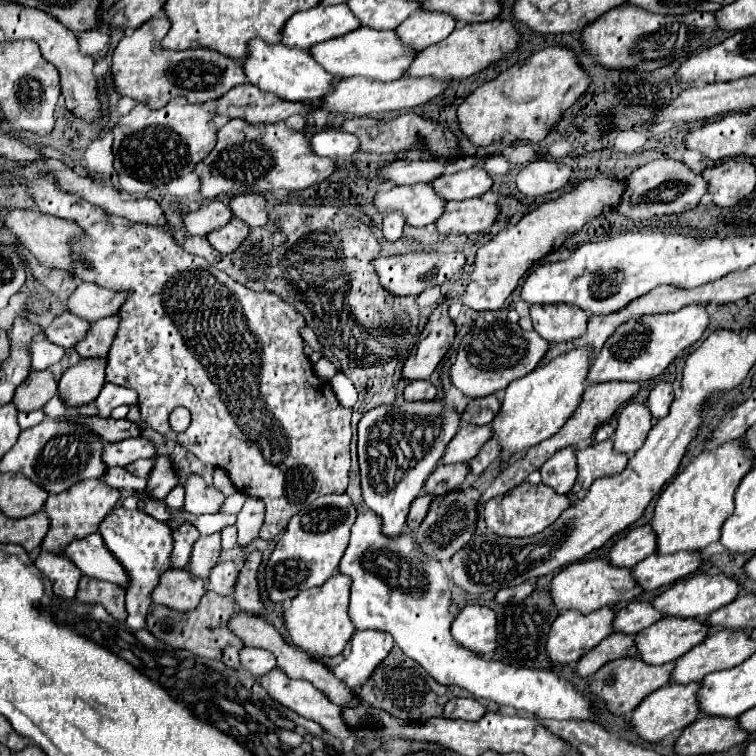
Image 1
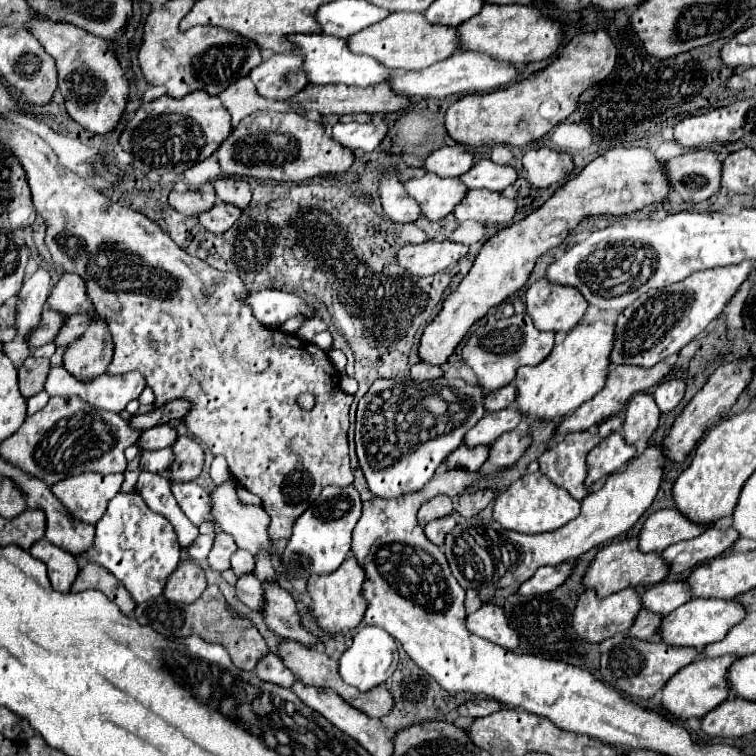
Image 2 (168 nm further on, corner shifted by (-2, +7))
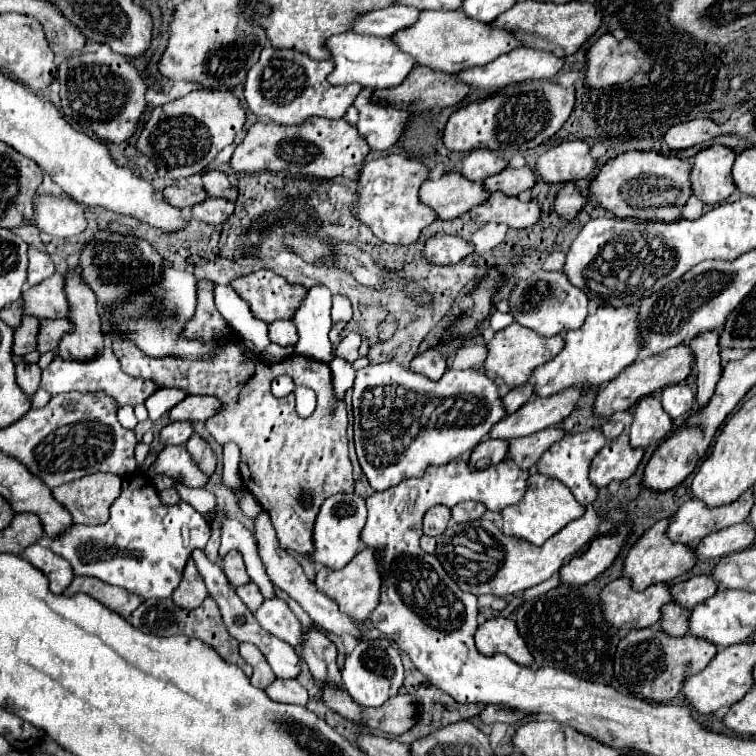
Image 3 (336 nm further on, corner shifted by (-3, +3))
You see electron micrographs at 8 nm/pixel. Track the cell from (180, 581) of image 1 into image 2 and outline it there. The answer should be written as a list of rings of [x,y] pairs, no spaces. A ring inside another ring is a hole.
[[[181,561],[179,567],[177,567],[177,571],[171,573],[163,595],[165,595],[169,601],[175,601],[175,603],[193,603],[193,601],[205,591],[205,587],[207,587],[205,571],[203,571],[195,561]]]

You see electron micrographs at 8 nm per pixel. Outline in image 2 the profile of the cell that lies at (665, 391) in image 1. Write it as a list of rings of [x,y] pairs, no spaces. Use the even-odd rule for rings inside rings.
[[[667,379],[655,387],[655,403],[661,409],[661,413],[673,411],[685,395],[685,381],[683,379]]]

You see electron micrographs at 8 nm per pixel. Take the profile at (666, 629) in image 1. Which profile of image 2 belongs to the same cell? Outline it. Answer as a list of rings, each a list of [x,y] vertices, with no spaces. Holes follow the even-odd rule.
[[[695,597],[689,603],[675,609],[671,615],[663,617],[663,623],[661,623],[663,643],[703,649],[705,645],[723,639],[731,631],[731,627],[743,621],[745,613],[747,613],[745,607],[739,605],[735,599],[727,601],[727,599],[717,599],[717,597]]]

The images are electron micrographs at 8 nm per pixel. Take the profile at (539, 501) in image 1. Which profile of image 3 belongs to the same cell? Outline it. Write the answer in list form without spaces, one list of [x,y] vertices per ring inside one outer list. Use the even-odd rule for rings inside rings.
[[[532,475],[528,477],[528,489],[524,493],[524,499],[520,499],[520,503],[516,503],[514,507],[504,507],[502,531],[504,535],[514,535],[534,545],[542,545],[562,527],[566,527],[570,521],[582,515],[584,515],[584,507],[574,499],[574,495],[564,483],[558,483],[556,479],[544,475]]]

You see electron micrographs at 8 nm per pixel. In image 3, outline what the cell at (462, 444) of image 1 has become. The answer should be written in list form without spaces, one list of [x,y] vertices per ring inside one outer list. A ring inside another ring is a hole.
[[[572,389],[572,391],[562,391],[562,395],[552,395],[550,399],[532,397],[516,413],[510,413],[504,419],[500,419],[500,423],[496,423],[496,427],[492,427],[488,437],[490,439],[524,437],[524,435],[542,431],[548,425],[556,425],[564,417],[568,417],[570,411],[574,411],[578,399],[584,393],[586,391]]]

